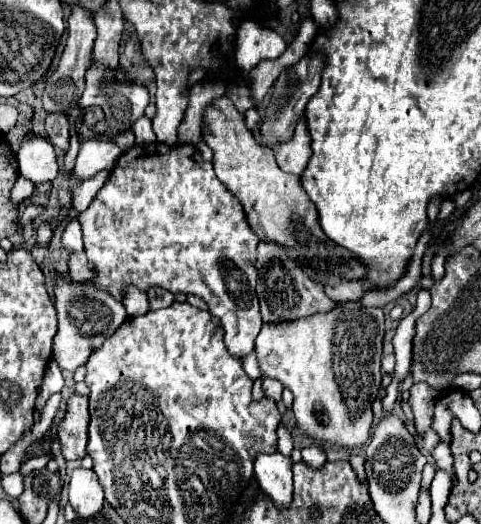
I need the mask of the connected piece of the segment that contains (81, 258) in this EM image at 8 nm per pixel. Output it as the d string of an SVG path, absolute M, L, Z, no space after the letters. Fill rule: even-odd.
M84 251L68 253L66 255L66 263L68 263L68 275L70 275L72 281L84 283L84 281L94 279L94 267L90 265L90 261L88 261Z

